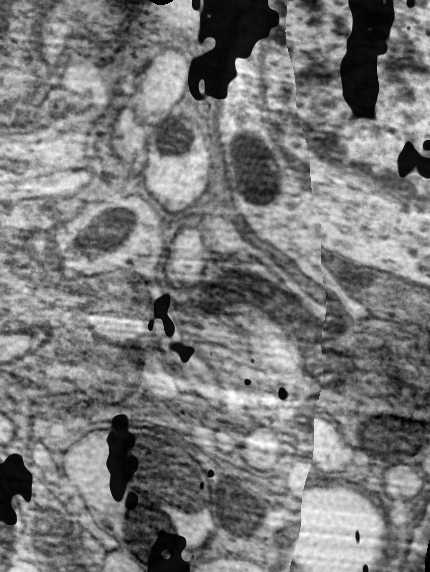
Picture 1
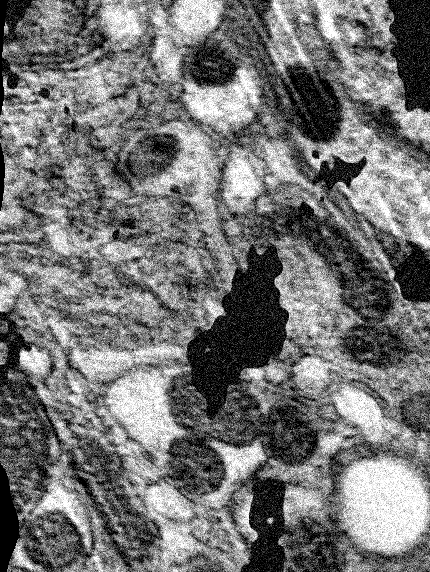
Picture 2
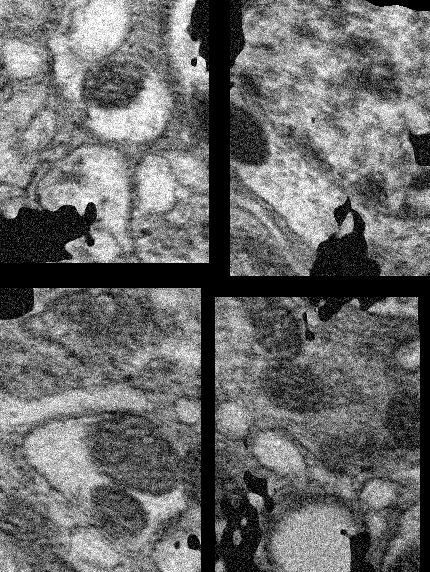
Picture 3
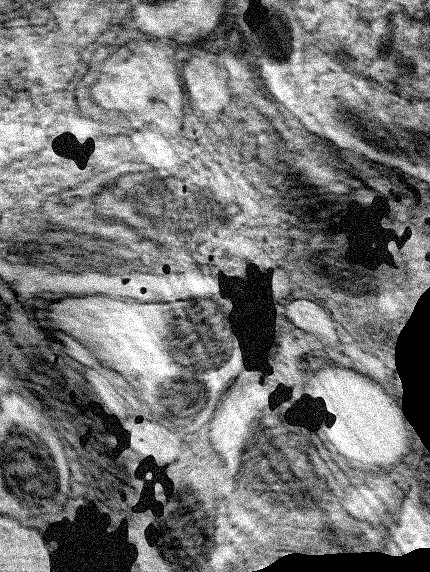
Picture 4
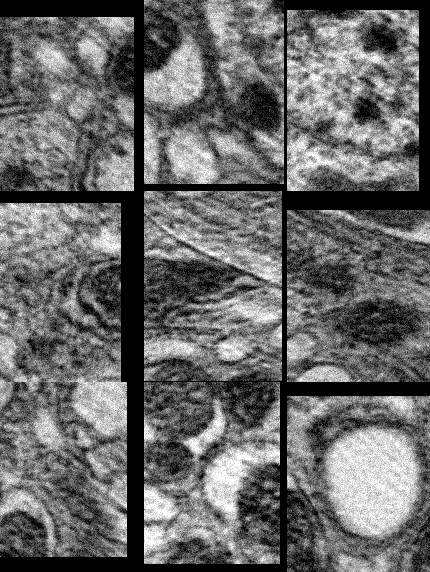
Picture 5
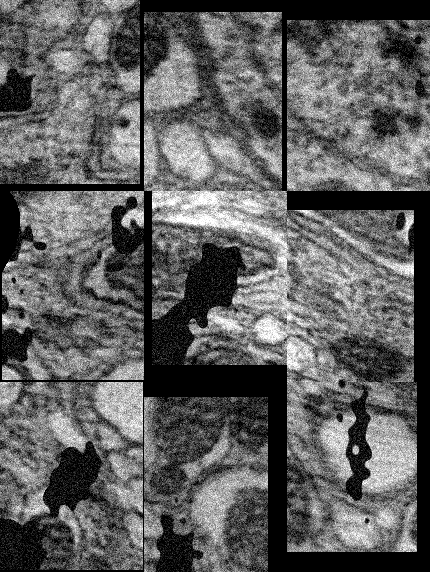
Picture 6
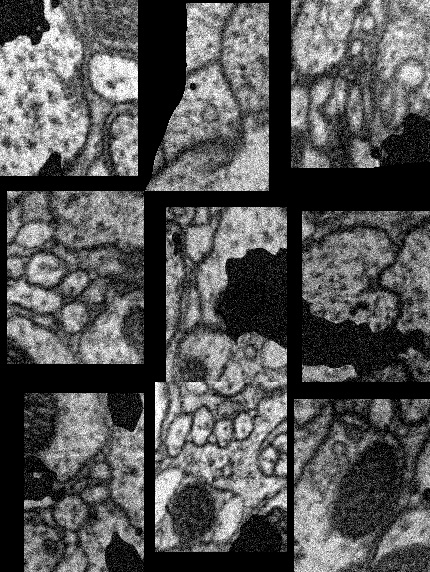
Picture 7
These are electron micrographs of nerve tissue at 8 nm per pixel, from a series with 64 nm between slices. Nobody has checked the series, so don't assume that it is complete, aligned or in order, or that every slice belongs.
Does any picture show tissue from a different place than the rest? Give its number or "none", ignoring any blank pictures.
7

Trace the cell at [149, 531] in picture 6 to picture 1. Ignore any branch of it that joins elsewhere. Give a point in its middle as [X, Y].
[117, 568]

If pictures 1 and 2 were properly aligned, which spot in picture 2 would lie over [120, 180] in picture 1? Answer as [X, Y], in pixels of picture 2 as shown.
[157, 106]

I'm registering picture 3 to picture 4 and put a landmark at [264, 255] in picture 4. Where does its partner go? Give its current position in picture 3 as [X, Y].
[225, 375]

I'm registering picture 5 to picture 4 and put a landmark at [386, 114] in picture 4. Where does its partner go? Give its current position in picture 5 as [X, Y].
[359, 175]

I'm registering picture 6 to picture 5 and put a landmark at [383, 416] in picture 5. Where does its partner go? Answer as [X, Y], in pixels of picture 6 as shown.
[370, 405]

